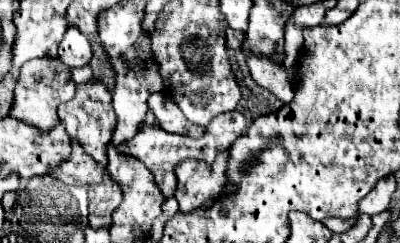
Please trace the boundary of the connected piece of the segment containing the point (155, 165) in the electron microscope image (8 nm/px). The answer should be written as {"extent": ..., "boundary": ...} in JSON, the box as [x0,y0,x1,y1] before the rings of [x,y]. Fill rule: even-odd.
{"extent":[118,112,248,198],"boundary":[[[224,112],[220,116],[214,118],[214,122],[206,128],[206,134],[202,138],[188,138],[188,136],[178,136],[178,134],[170,134],[166,130],[162,130],[158,124],[146,124],[142,122],[138,126],[138,134],[122,144],[118,144],[118,152],[124,156],[132,156],[136,160],[140,160],[152,174],[154,174],[154,182],[160,188],[164,198],[174,196],[174,168],[188,158],[194,160],[204,160],[204,162],[214,162],[216,154],[222,150],[228,150],[232,146],[232,142],[242,136],[248,128],[246,118],[240,112]]]}

